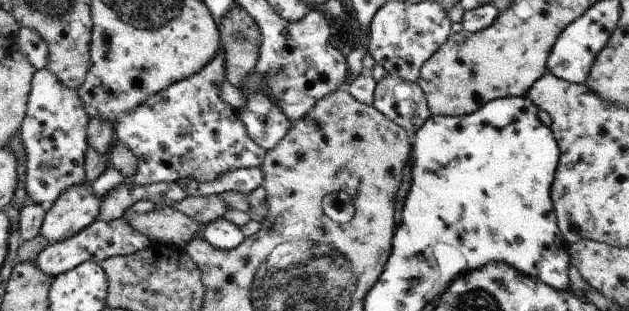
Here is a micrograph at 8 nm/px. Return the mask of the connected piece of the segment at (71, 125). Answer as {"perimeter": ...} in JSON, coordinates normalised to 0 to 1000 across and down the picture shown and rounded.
{"perimeter":[[[59,225],[46,299],[45,370],[32,415],[43,498],[41,614],[51,650],[79,666],[111,598],[137,585],[140,392],[137,338],[122,289],[102,273],[83,225]]]}

